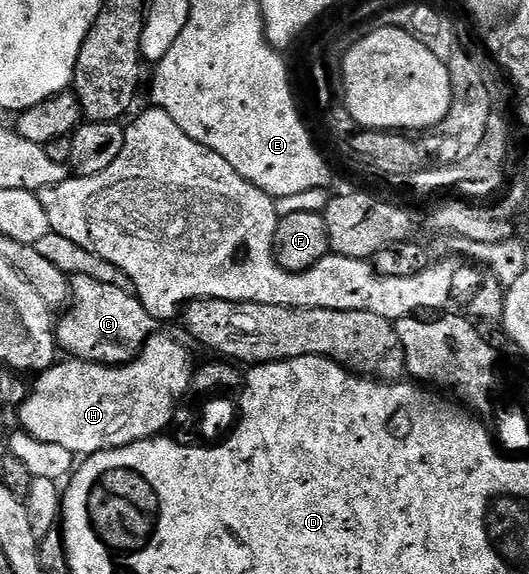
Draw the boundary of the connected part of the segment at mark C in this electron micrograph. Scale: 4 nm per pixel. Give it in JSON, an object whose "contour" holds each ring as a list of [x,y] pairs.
{"contour":[[[86,275],[71,278],[72,300],[63,310],[56,326],[56,339],[61,350],[64,349],[69,358],[77,361],[95,361],[97,365],[119,367],[135,361],[144,344],[152,338],[154,319],[146,311],[135,292],[127,293],[122,287],[110,287],[110,283],[98,283],[98,279],[90,279]]]}

